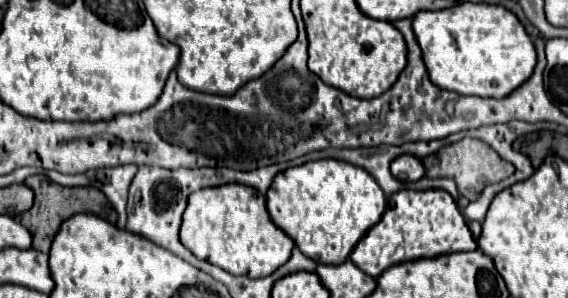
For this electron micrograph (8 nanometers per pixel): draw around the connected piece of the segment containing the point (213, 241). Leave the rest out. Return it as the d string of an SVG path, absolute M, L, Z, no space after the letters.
M243 184L201 188L189 196L179 238L199 260L207 260L233 276L263 278L275 272L291 256L295 242L273 224L265 208L265 196Z

